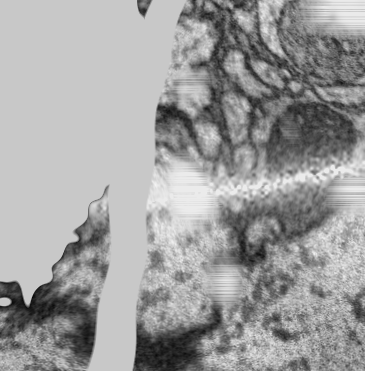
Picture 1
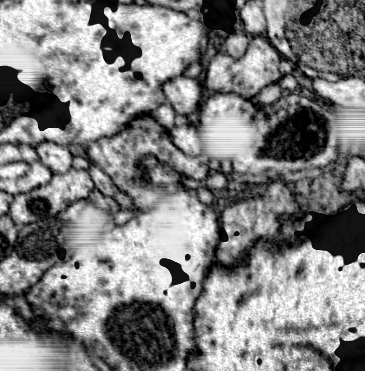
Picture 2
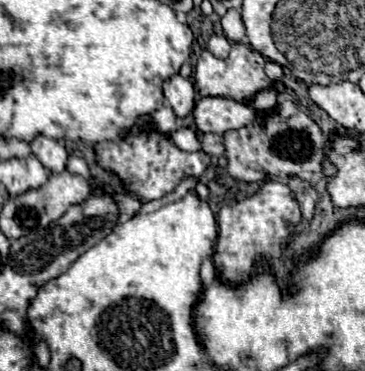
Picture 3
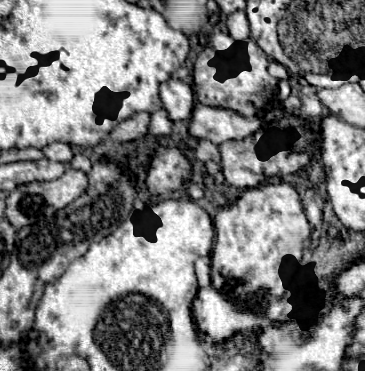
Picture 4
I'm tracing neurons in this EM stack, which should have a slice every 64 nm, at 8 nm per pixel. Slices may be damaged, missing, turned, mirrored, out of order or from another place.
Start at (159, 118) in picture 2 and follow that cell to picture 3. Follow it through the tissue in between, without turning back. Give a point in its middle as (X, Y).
(165, 118)

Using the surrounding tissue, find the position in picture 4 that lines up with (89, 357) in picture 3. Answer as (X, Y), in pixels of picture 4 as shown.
(91, 360)

